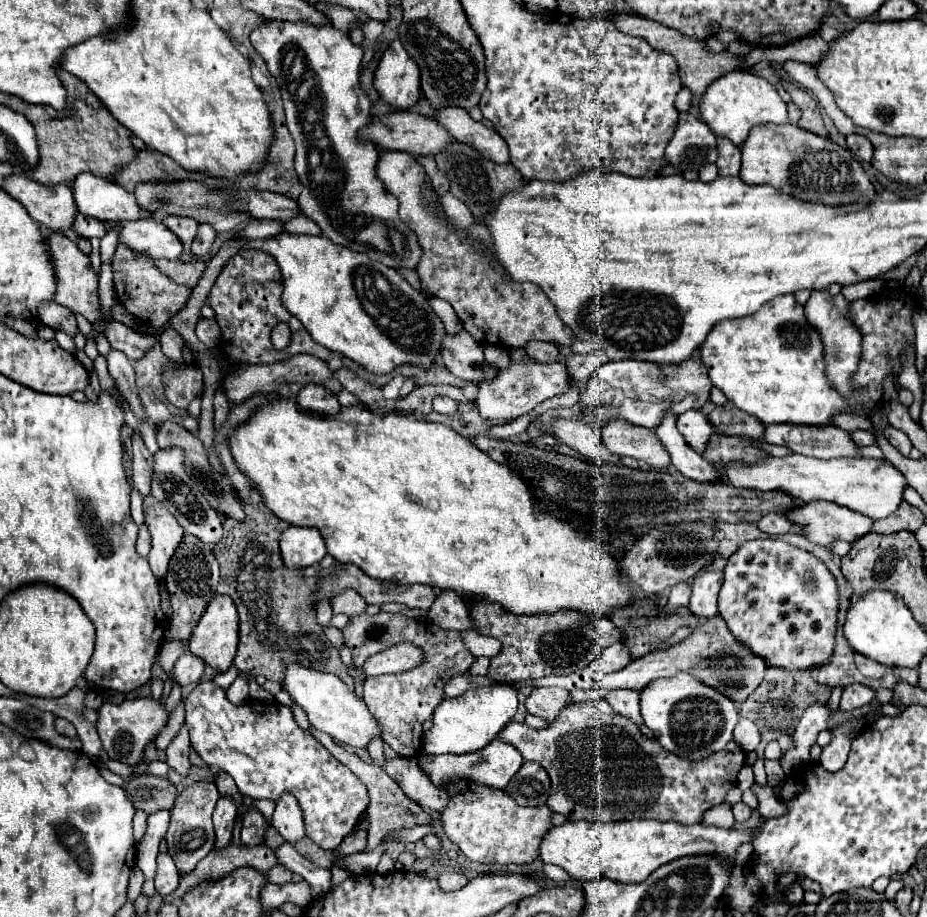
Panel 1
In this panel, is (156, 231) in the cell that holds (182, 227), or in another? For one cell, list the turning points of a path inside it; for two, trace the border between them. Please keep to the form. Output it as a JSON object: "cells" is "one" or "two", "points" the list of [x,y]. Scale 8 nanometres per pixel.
{"cells":"two","points":[[162,221],[171,230],[171,232],[178,236],[179,241],[182,241],[183,245],[185,245],[187,249]]}

